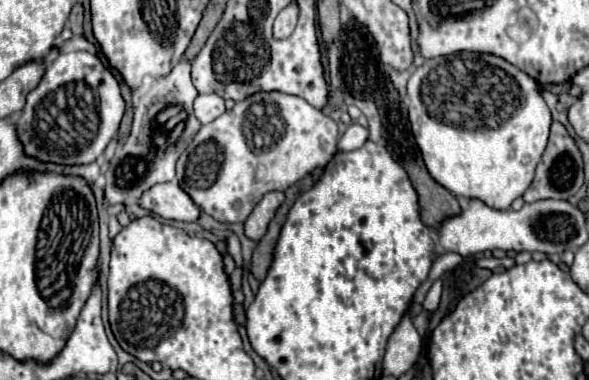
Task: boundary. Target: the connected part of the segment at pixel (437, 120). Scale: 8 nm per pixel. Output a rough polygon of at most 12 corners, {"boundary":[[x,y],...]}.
{"boundary":[[459,51],[411,75],[431,177],[509,209],[551,111],[501,57]]}

